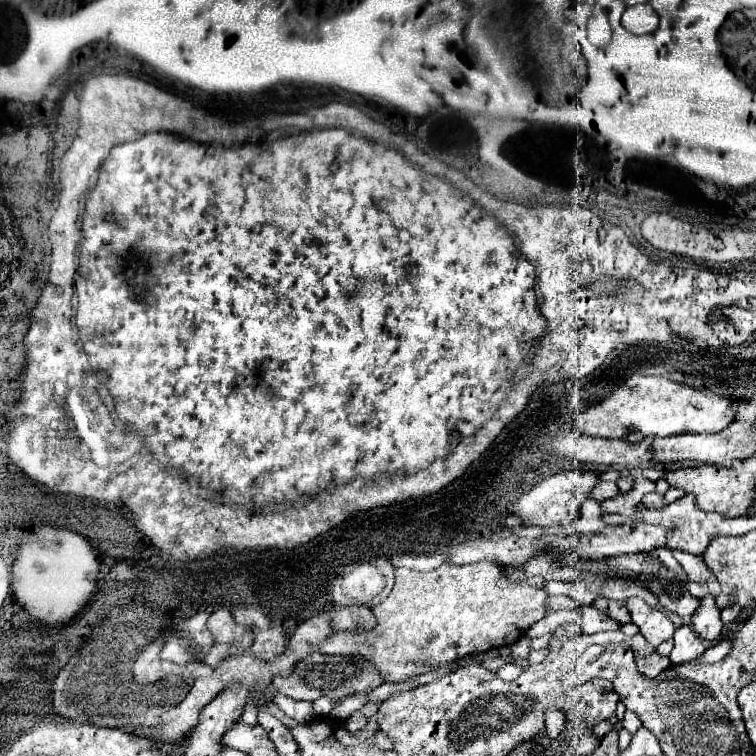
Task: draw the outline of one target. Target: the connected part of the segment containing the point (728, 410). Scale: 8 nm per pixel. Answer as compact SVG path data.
M632 374L618 388L614 388L610 396L584 410L576 420L576 428L584 436L600 438L626 438L636 432L642 436L720 432L734 418L734 402L734 398L722 398L718 394L682 386L662 376Z

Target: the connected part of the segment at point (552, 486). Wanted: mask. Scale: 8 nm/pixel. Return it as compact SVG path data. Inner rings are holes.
M570 470L554 474L546 480L542 480L538 486L534 486L530 492L522 494L514 506L510 508L512 514L518 514L524 518L524 524L536 524L536 526L558 526L558 524L572 524L582 508L582 502L588 498L592 488L598 484L602 472L594 470Z

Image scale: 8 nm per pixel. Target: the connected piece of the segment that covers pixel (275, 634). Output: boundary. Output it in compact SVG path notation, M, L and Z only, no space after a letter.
M270 628L268 632L254 632L254 644L250 646L248 654L262 660L274 660L276 654L282 654L284 642L286 640L280 628Z

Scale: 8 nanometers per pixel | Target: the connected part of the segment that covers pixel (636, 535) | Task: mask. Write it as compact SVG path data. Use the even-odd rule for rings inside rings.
M604 514L606 528L596 534L580 534L580 536L568 536L566 548L570 548L580 558L604 558L604 556L620 556L620 554L638 554L638 552L650 552L656 546L666 544L668 532L660 526L650 526L644 522L634 522L620 518L618 514Z

